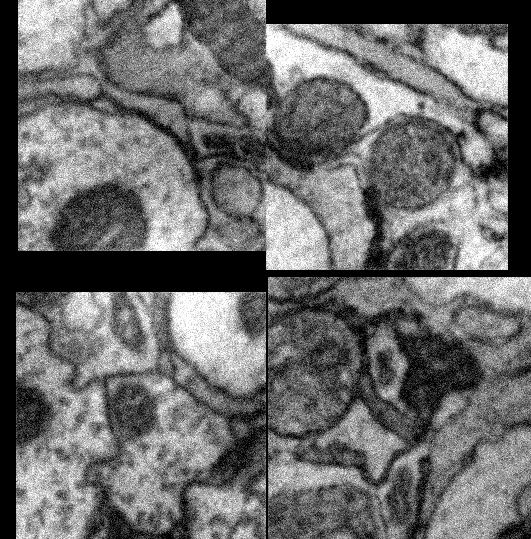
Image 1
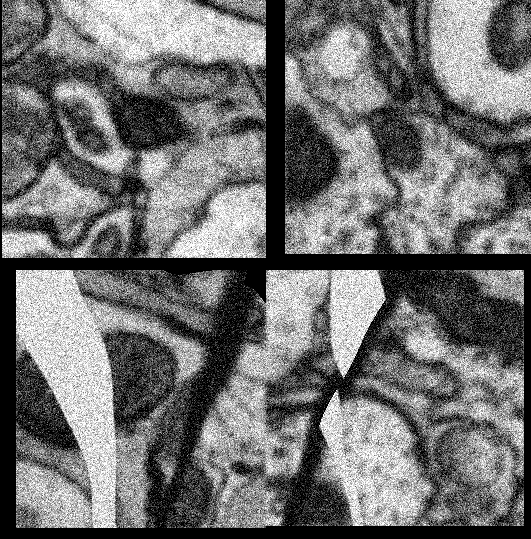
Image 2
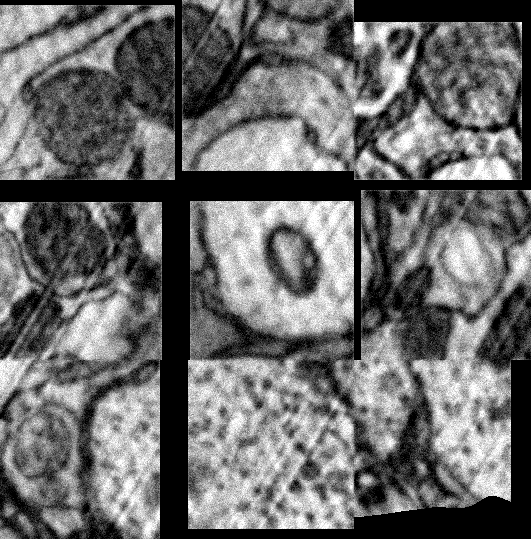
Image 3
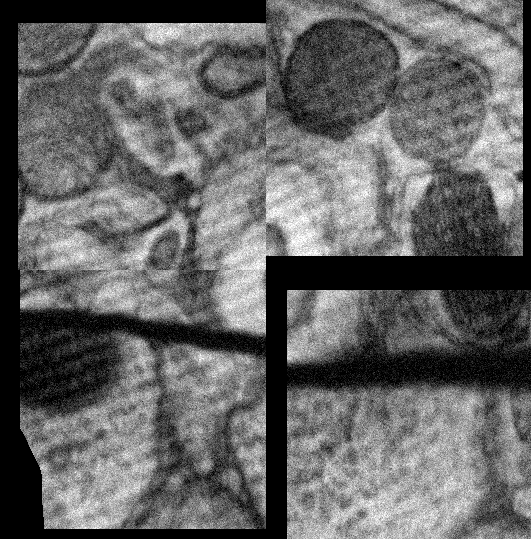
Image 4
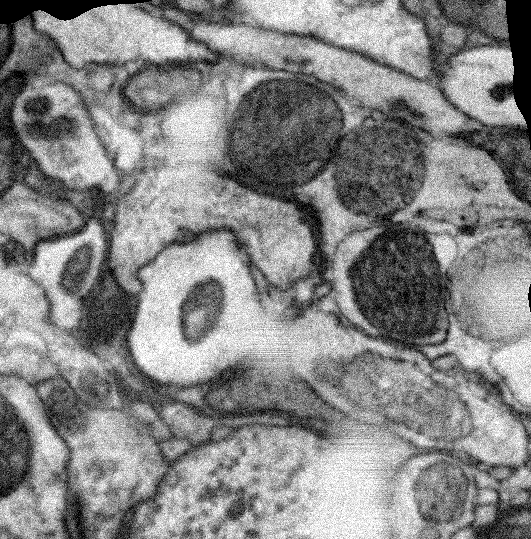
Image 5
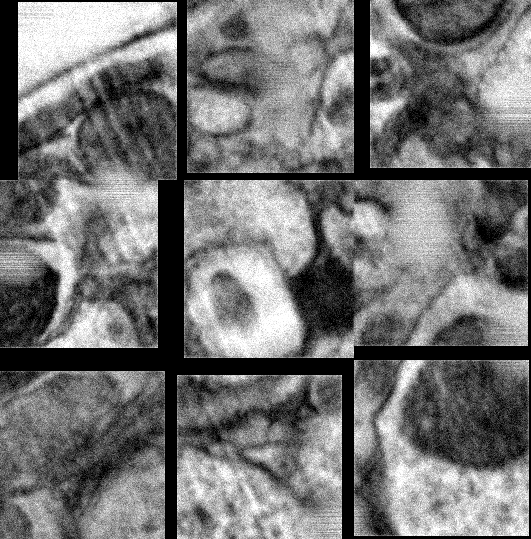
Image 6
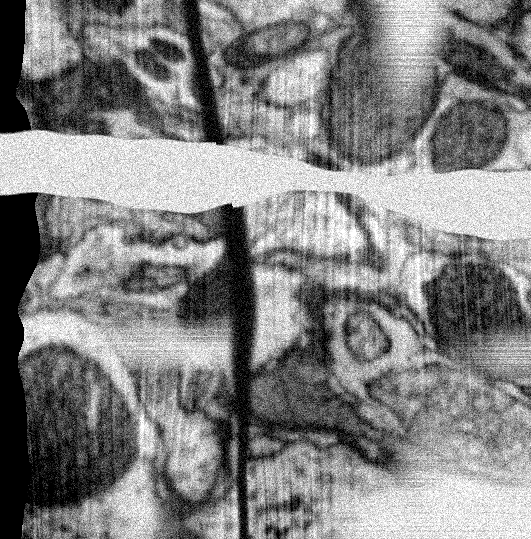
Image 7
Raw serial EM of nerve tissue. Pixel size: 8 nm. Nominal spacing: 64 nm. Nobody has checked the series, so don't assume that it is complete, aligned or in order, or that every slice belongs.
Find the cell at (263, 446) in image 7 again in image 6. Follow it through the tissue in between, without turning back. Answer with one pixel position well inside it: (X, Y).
(220, 448)

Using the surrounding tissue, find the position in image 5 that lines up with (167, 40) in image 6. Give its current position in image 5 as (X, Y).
(239, 34)

